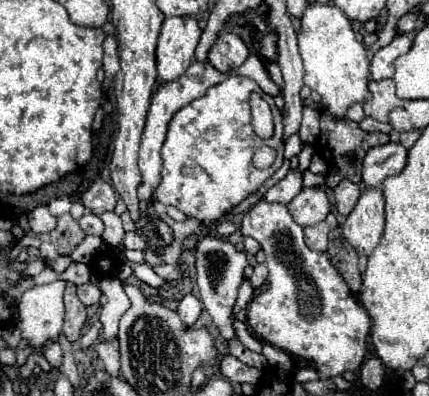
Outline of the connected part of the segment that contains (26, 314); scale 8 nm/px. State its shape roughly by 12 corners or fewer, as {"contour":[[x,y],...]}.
{"contour":[[56,280],[24,292],[18,330],[28,346],[58,342],[64,286]]}

